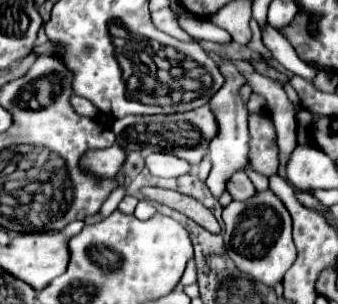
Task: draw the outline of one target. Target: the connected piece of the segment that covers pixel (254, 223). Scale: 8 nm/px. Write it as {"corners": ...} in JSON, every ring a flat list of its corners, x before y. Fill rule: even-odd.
{"corners":[[271,191,257,193,253,201,231,201,223,209,223,221,225,249,237,269,265,283,267,287,275,287,277,283,281,283,285,273,297,259,297,249,291,237,291,217,281,201]]}

